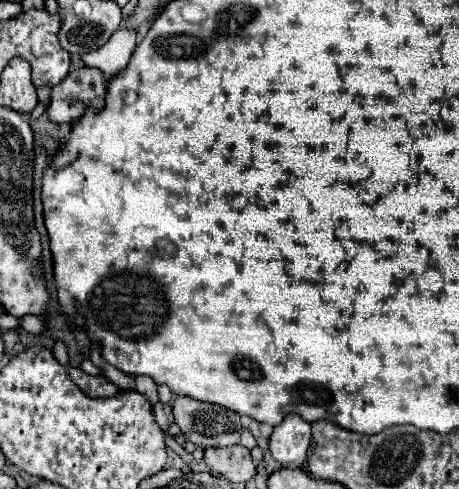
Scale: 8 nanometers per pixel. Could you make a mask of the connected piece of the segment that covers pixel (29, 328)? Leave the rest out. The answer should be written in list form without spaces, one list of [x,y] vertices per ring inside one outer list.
[[[26,316],[26,318],[22,318],[22,328],[26,330],[26,332],[32,332],[32,334],[44,334],[46,332],[46,322],[42,320],[42,318],[38,318],[38,316]]]

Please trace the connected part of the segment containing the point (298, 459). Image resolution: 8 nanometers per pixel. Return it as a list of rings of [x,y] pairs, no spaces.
[[[288,414],[270,436],[270,452],[278,462],[286,466],[302,466],[308,456],[310,440],[310,422],[296,414]]]

